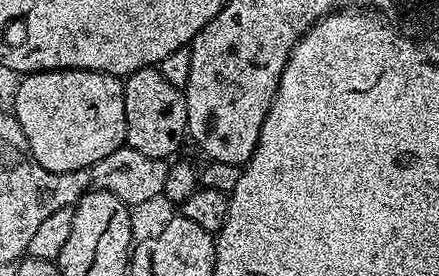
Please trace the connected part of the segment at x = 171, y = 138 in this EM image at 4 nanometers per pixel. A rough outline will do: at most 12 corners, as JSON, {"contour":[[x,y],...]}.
{"contour":[[147,66],[123,79],[126,145],[165,160],[186,142],[183,90]]}

